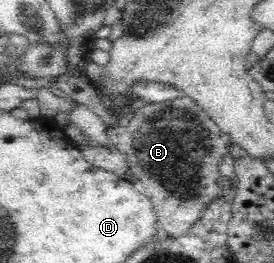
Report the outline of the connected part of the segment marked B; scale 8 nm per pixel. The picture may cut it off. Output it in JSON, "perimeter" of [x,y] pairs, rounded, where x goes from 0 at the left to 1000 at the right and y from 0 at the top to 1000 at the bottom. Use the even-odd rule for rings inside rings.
{"perimeter":[[[650,365],[602,388],[558,388],[500,414],[471,464],[427,483],[391,483],[391,517],[464,601],[474,643],[507,684],[507,711],[558,772],[584,867],[609,897],[653,905],[737,821],[766,768],[807,749],[792,677],[792,627],[839,570],[839,525],[770,456],[770,445],[690,365]]]}

